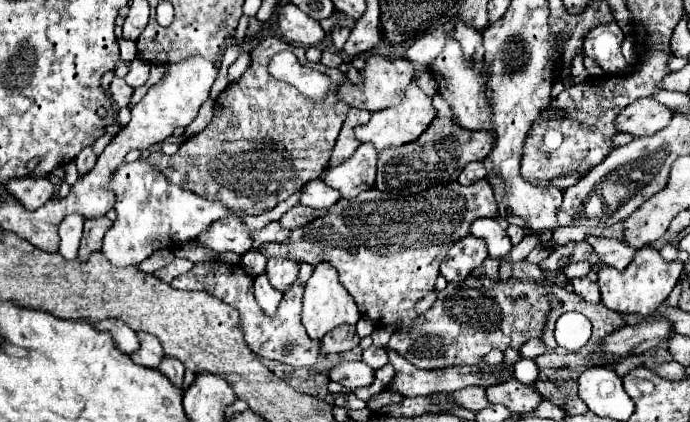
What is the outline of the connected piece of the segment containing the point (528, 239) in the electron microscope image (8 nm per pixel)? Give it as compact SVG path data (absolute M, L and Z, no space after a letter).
M532 231L530 235L526 235L518 245L514 245L512 247L512 251L504 257L504 259L508 259L508 261L512 261L512 263L516 263L516 261L524 261L526 257L528 257L528 253L538 245L538 233L544 233L544 231Z

